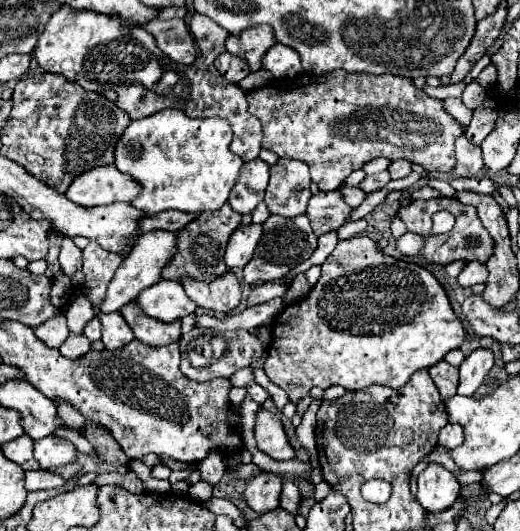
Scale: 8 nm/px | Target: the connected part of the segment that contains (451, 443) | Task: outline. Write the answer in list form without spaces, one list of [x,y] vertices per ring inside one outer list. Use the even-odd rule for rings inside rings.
[[[448,423],[442,431],[440,431],[440,445],[446,447],[446,449],[454,449],[458,447],[460,443],[464,441],[464,433],[462,433],[462,427],[460,425],[454,425],[454,423]]]

